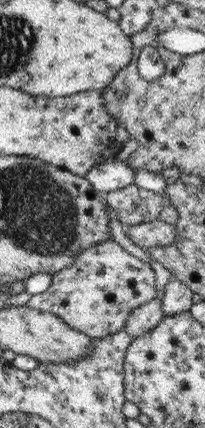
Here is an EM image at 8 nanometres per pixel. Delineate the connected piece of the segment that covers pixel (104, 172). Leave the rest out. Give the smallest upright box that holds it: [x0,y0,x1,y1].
[85,160,135,193]

